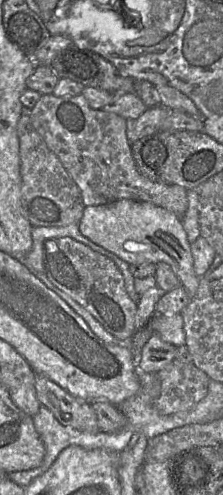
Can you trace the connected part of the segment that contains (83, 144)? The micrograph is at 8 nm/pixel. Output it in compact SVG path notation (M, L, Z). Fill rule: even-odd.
M41 95L31 109L33 127L81 191L84 206L108 204L120 199L150 202L182 218L188 208L184 187L151 181L137 170L126 136L126 119L112 112L93 109L85 97Z

